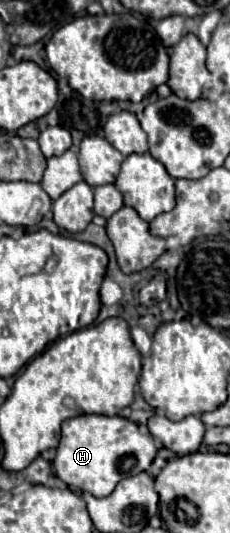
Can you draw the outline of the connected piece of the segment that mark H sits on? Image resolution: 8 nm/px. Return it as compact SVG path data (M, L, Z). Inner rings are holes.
M77 415L61 423L61 443L53 459L53 471L69 487L77 487L95 497L105 497L121 479L147 471L155 455L157 447L153 437L141 433L133 421L125 417Z

